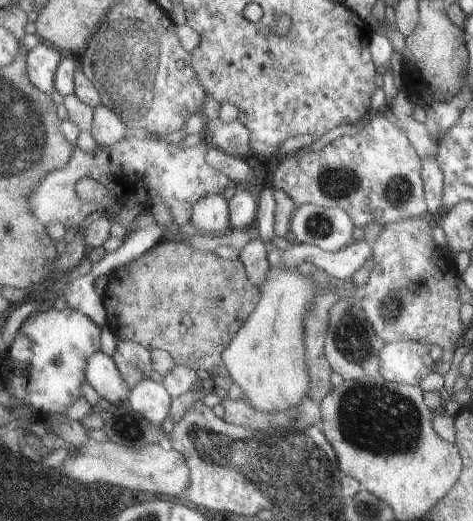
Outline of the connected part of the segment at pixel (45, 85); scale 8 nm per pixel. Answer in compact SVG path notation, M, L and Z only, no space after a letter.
M43 41L27 52L26 68L31 83L40 92L51 95L54 92L54 73L64 53Z

